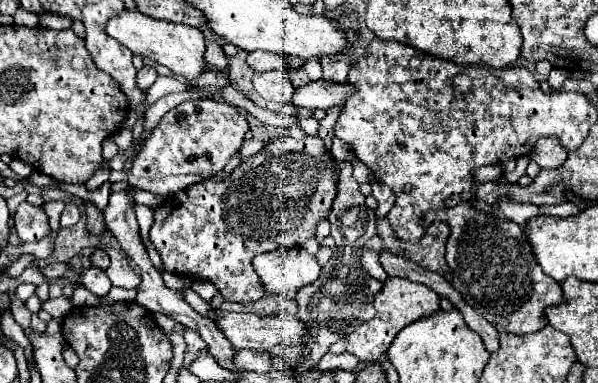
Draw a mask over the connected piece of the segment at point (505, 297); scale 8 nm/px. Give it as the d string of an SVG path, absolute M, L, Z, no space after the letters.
M460 203L452 209L434 209L426 211L422 215L422 227L430 225L430 217L434 221L446 221L450 225L450 239L446 245L446 261L450 267L450 277L454 289L458 289L464 297L464 301L476 309L480 315L484 315L498 331L514 333L514 335L526 335L536 333L548 325L544 309L550 305L556 305L562 299L562 289L556 281L546 277L536 265L536 259L532 257L532 247L528 245L526 237L522 235L522 227L508 221L508 219L496 219L496 217L484 217L480 211L476 211L470 203Z

